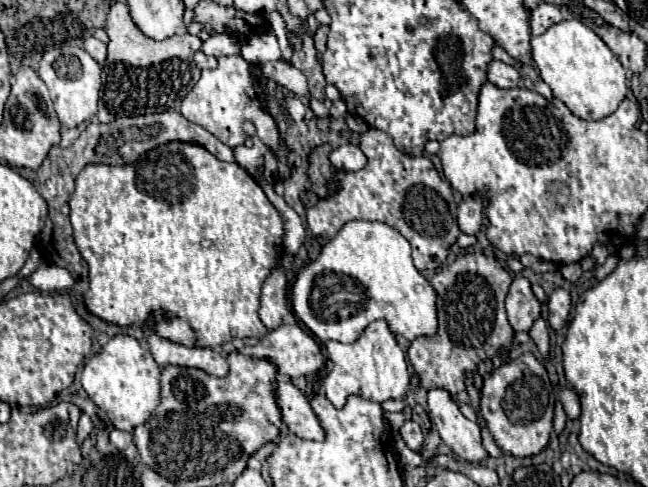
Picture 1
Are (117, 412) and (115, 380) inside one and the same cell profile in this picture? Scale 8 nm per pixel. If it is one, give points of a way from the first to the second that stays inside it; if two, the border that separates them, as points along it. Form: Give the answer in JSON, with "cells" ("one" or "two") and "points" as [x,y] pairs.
{"cells":"one","points":[[121,395]]}

